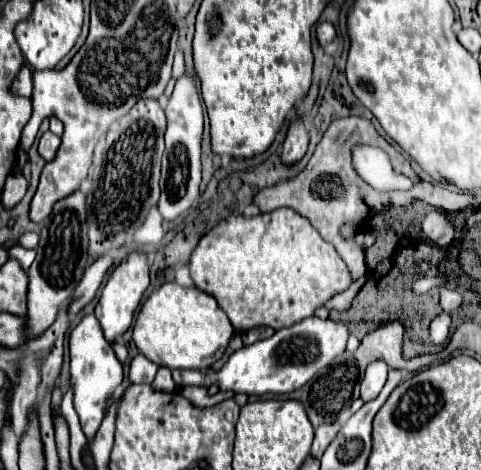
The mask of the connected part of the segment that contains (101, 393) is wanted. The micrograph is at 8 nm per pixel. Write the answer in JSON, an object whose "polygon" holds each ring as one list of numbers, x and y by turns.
{"polygon":[[94,314,84,316,82,322,70,332,70,372,72,372,72,384,74,384,74,408,80,416,86,438,92,440,104,418,106,398,122,382,122,364,116,358,110,342,106,344,106,338]]}

